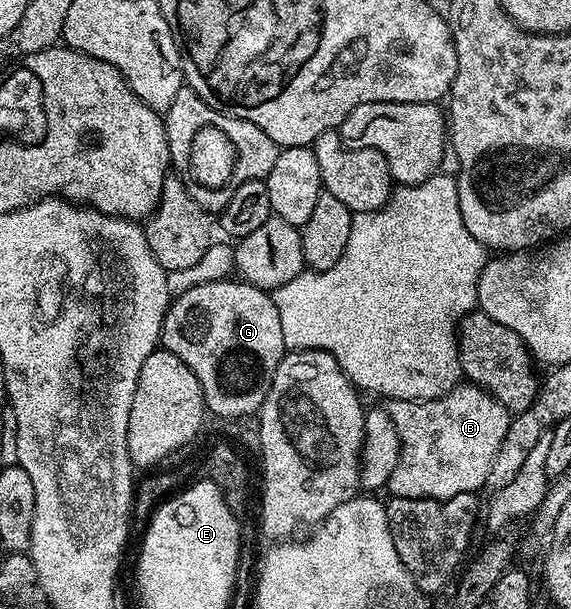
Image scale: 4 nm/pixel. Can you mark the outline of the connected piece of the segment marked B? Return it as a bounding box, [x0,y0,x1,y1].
[387,384,511,500]

